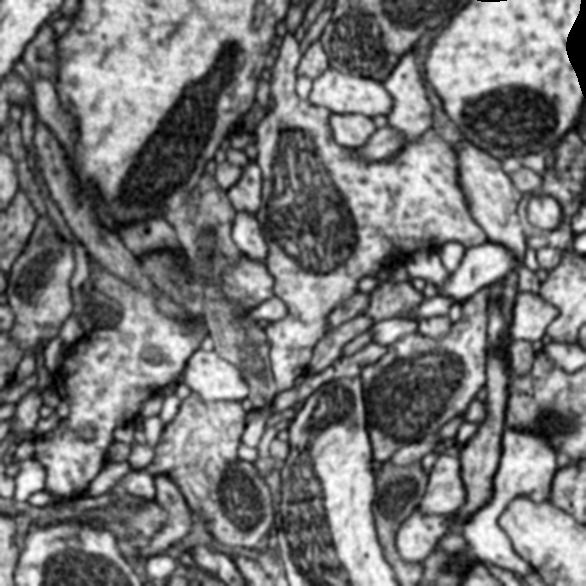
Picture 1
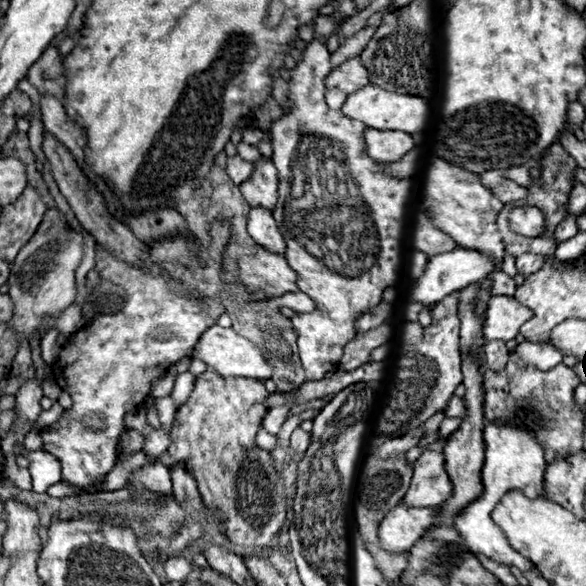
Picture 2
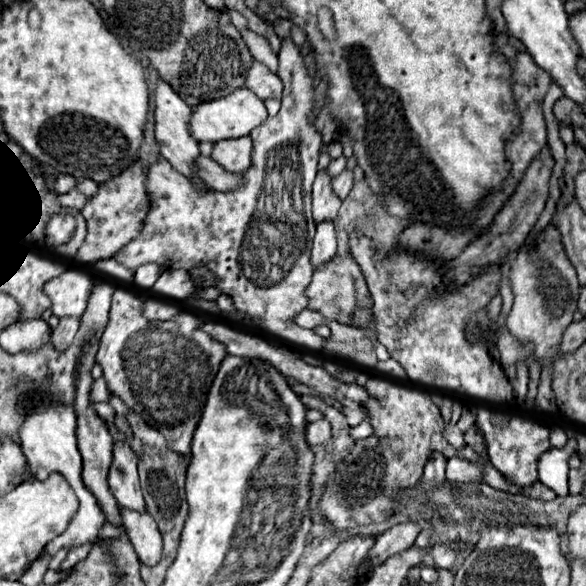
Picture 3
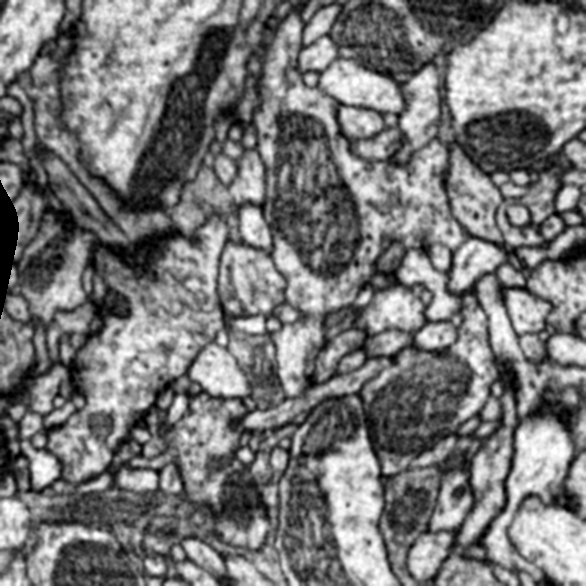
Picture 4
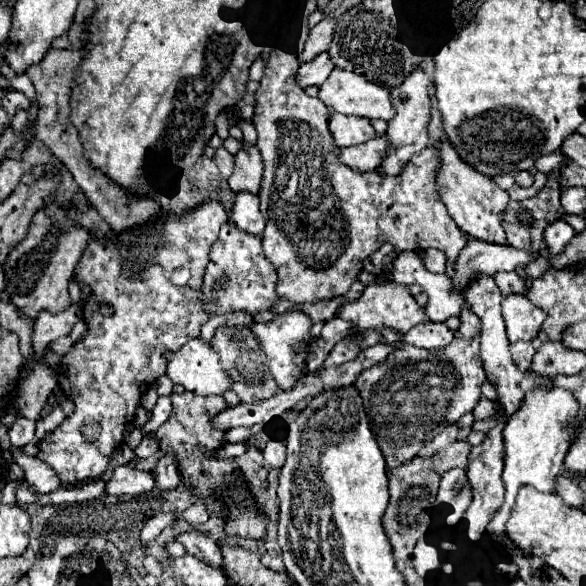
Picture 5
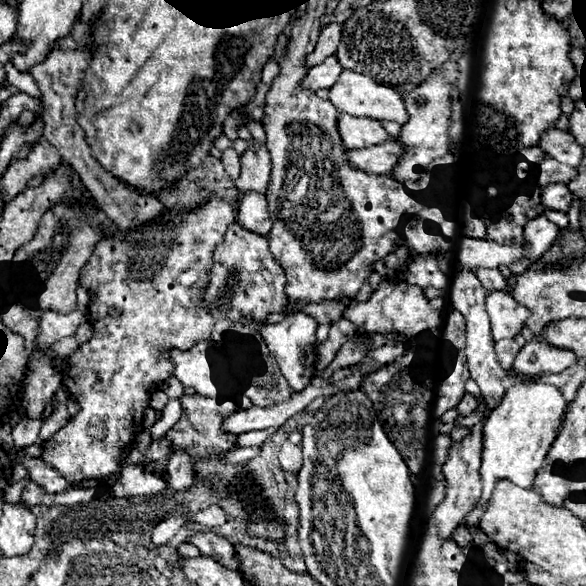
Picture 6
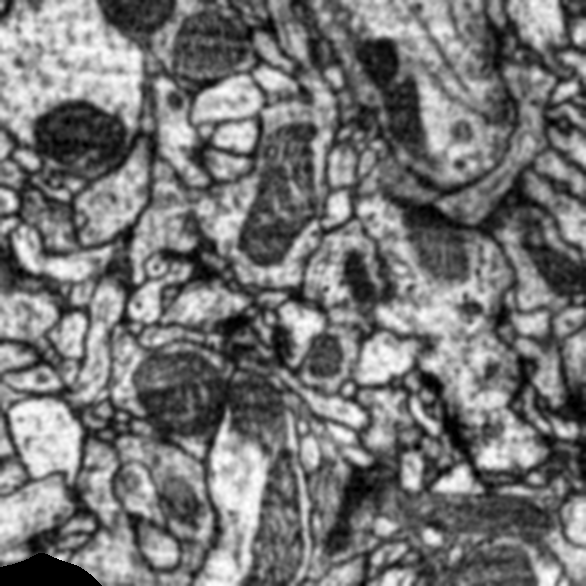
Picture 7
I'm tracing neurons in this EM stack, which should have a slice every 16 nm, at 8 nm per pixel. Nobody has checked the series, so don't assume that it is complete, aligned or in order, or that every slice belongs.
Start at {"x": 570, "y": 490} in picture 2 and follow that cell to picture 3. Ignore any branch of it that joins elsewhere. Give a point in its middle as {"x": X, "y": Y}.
{"x": 3, "y": 460}

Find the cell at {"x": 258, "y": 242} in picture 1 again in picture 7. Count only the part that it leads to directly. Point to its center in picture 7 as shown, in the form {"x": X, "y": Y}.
{"x": 337, "y": 212}

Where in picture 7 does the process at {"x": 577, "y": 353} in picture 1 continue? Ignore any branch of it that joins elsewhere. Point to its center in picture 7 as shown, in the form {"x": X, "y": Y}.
{"x": 40, "y": 379}

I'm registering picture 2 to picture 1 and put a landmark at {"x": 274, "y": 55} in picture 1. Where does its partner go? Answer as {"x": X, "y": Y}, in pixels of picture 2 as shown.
{"x": 296, "y": 58}

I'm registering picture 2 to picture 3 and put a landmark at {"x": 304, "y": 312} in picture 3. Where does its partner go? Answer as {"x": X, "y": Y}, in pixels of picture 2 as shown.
{"x": 305, "y": 296}

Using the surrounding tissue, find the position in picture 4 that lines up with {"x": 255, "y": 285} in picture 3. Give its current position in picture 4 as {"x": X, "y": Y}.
{"x": 338, "y": 273}

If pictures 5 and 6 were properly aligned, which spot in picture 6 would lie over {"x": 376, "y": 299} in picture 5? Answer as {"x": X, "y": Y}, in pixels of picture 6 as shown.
{"x": 386, "y": 301}

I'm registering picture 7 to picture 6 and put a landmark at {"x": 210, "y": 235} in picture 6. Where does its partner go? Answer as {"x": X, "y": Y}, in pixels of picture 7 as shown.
{"x": 377, "y": 230}

